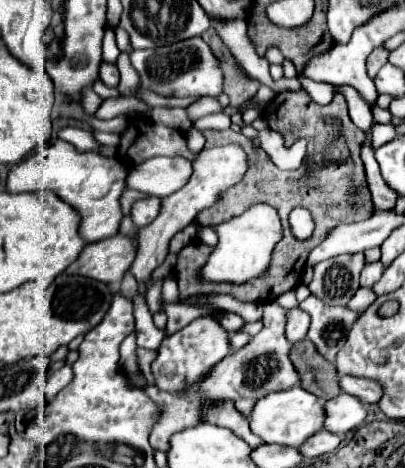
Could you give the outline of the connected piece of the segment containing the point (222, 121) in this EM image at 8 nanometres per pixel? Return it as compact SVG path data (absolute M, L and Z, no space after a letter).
M216 113L204 116L194 122L194 126L201 130L207 130L207 129L213 129L213 130L226 130L231 127L231 118L230 116L224 114L224 113Z

